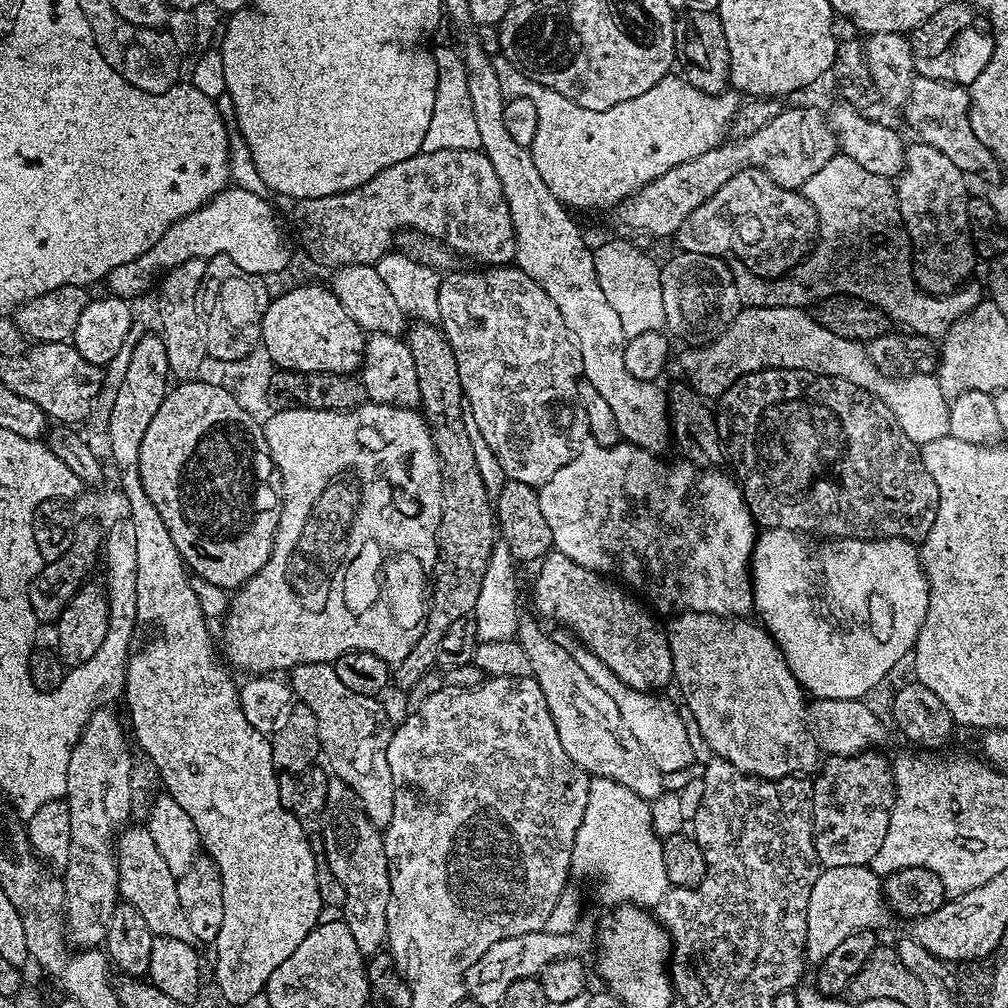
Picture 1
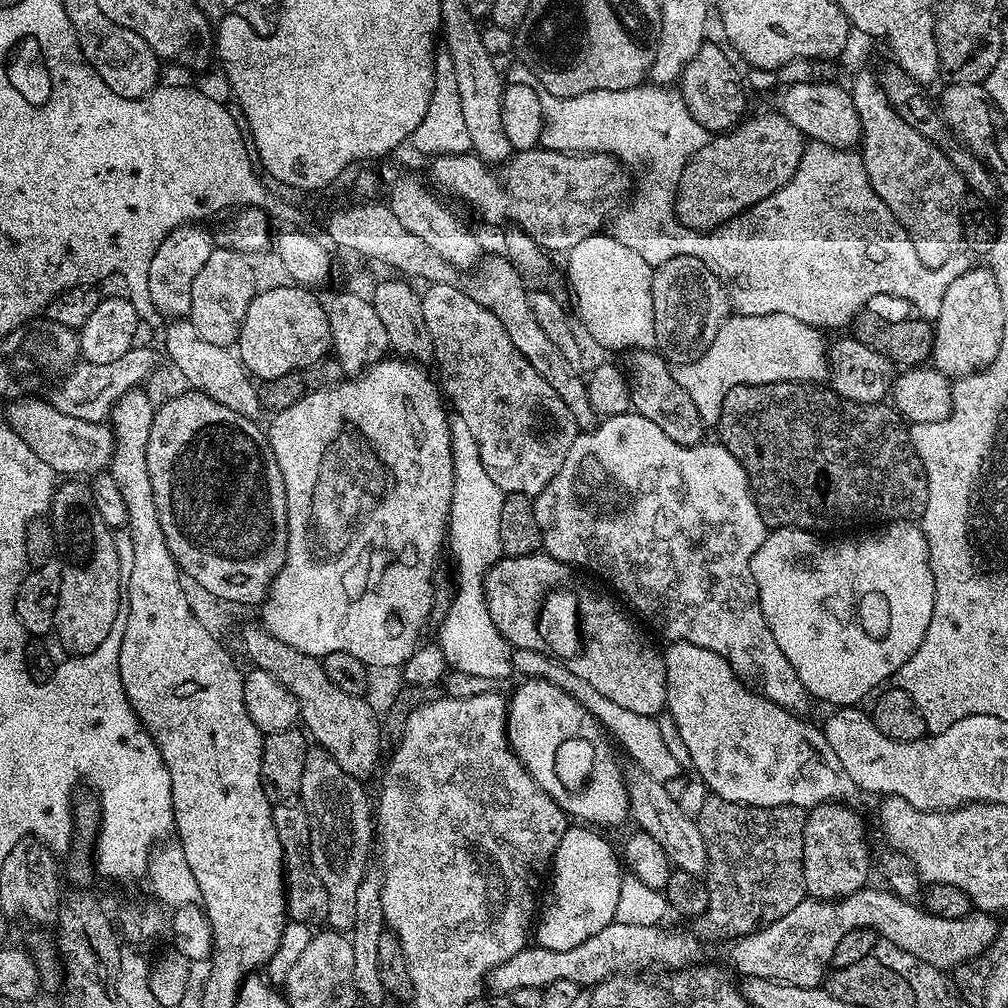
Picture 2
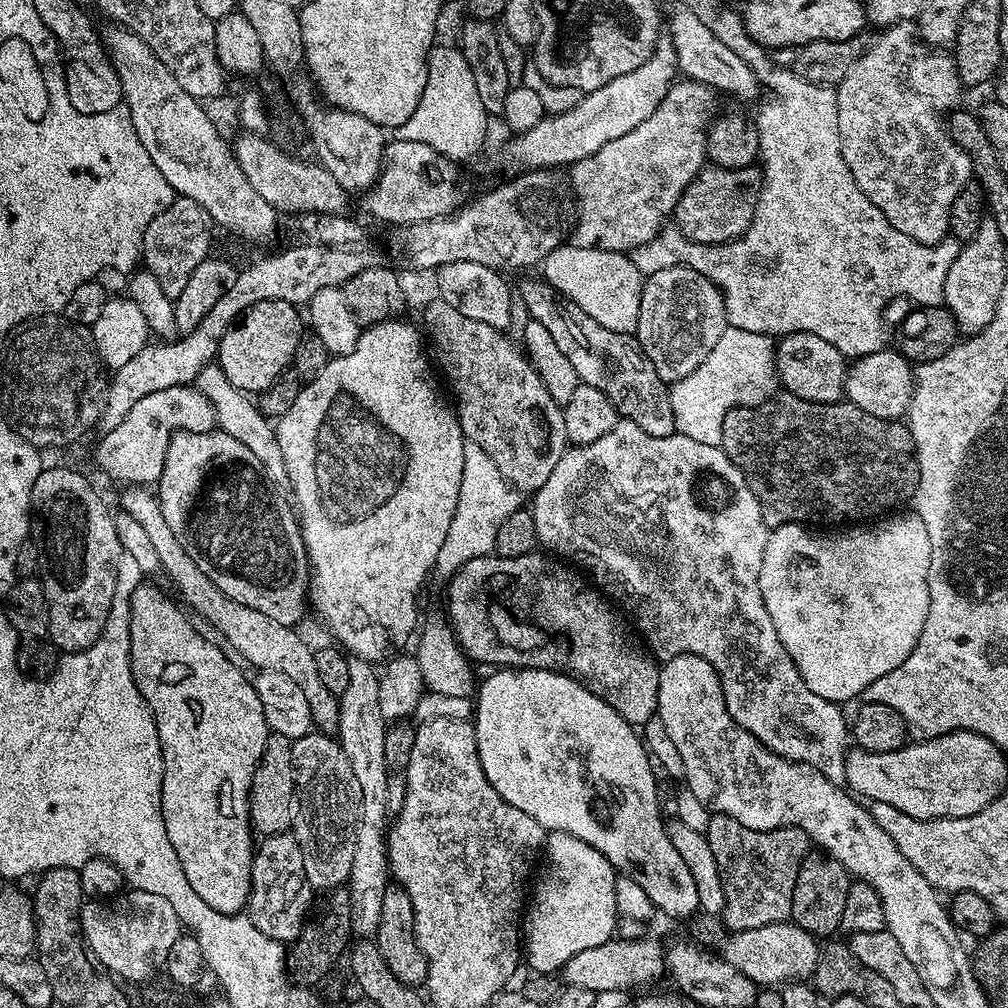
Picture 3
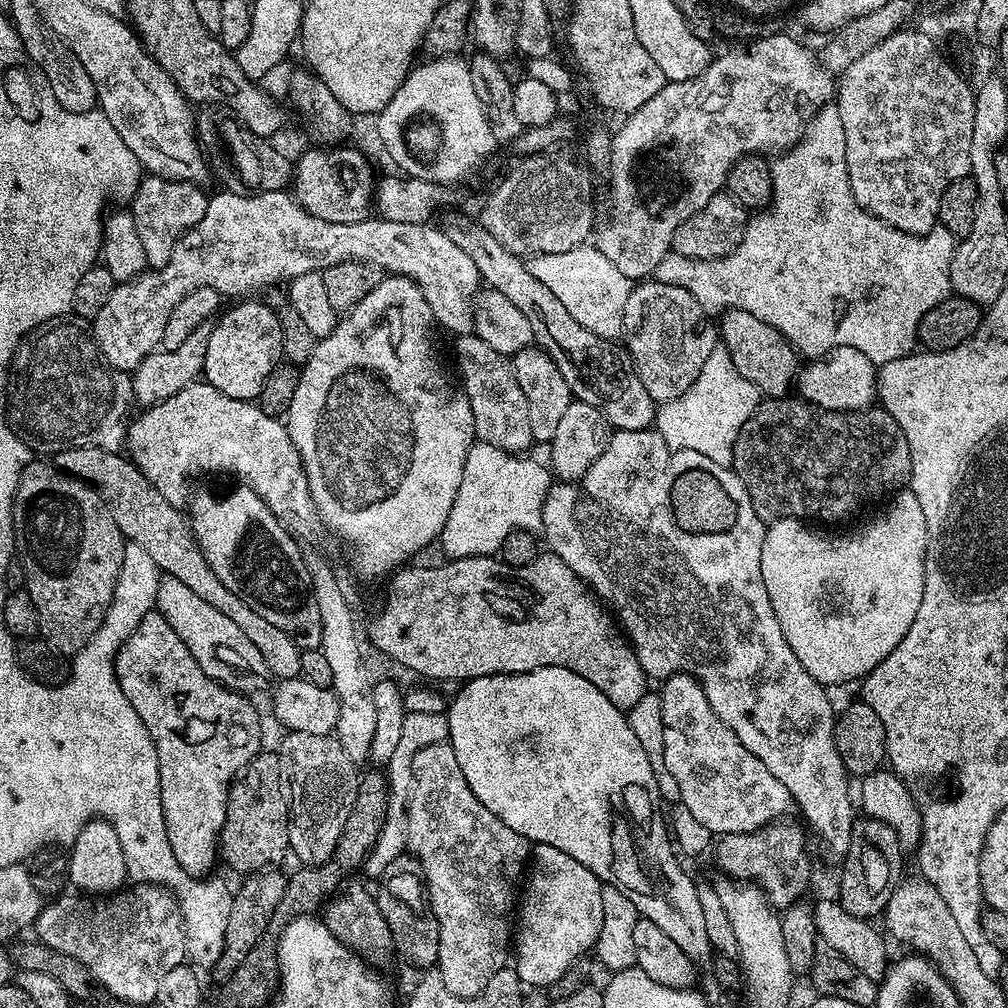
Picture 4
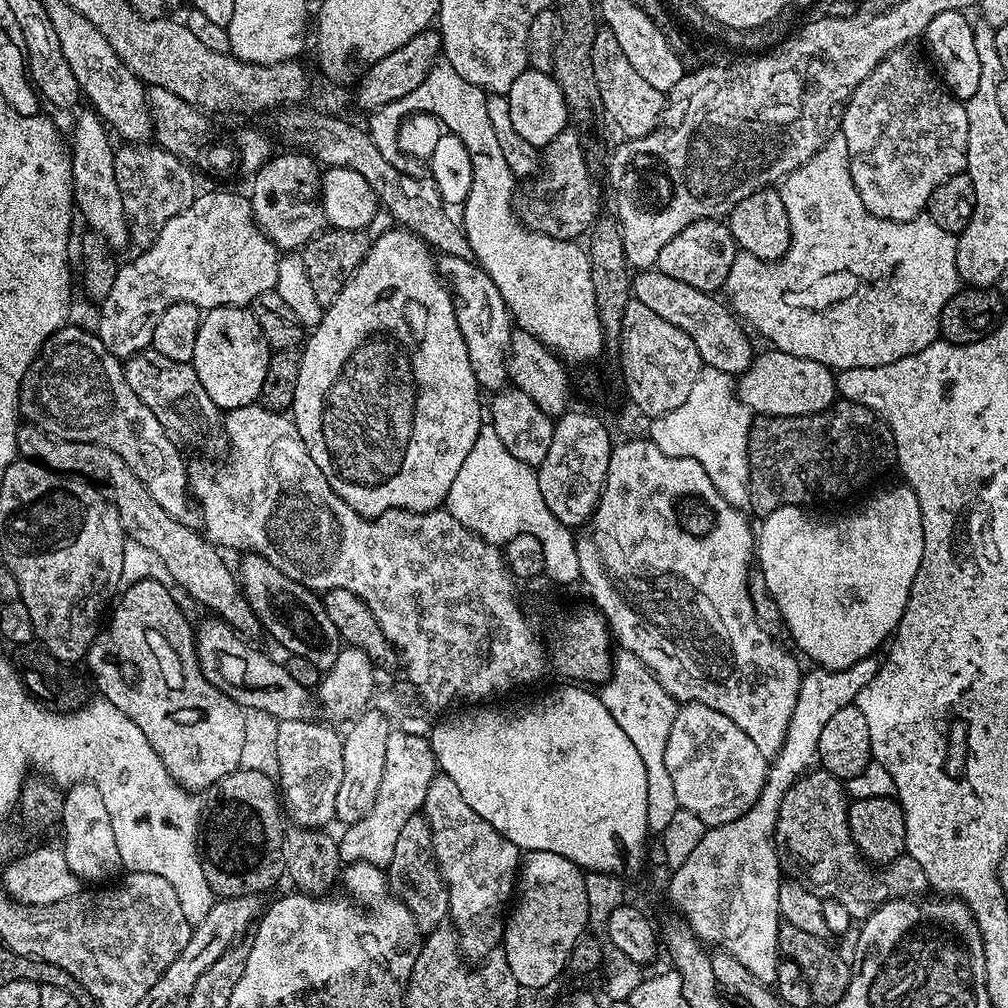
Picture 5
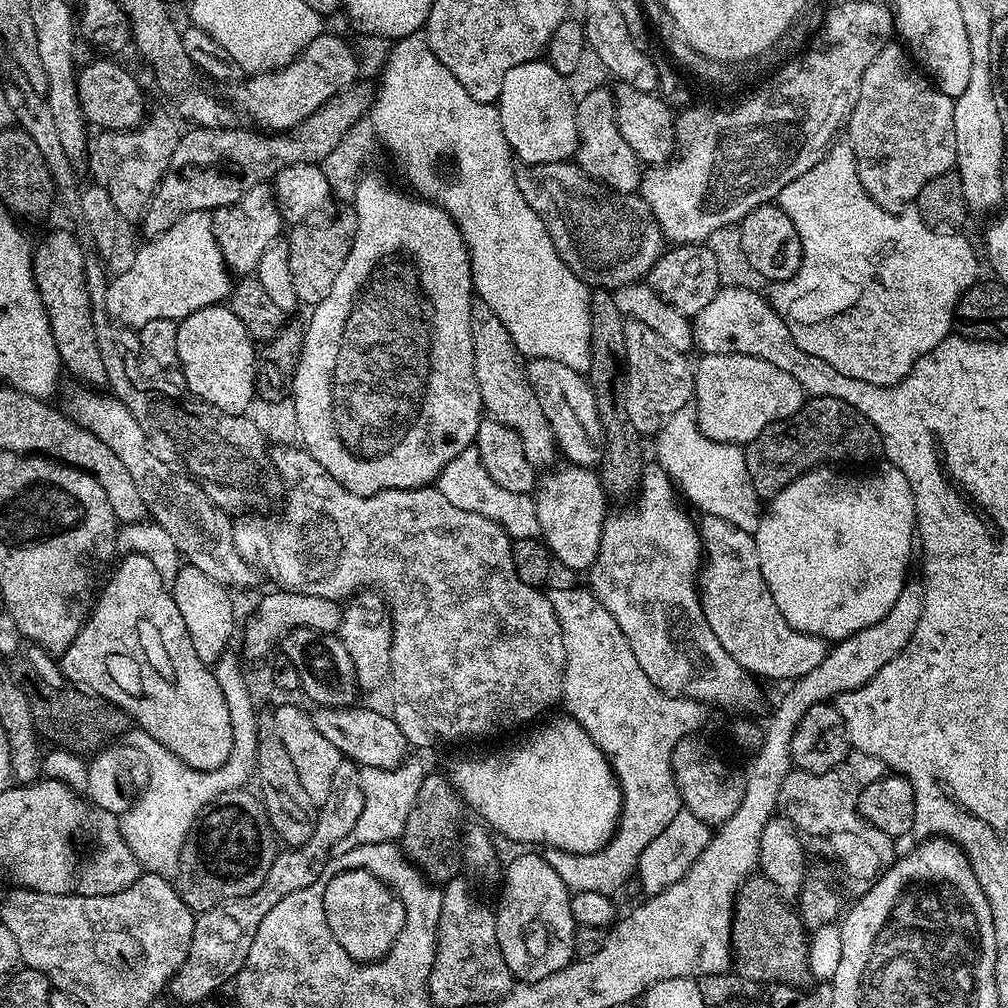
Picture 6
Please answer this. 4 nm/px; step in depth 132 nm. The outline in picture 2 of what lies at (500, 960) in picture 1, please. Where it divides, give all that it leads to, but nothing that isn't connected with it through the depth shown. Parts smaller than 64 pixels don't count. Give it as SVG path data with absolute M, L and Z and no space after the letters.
M614 922L606 930L598 930L594 938L571 947L570 950L546 950L539 946L526 946L514 958L506 958L492 969L486 981L489 989L510 994L519 987L544 989L555 980L574 982L581 986L595 986L611 976L636 974L639 968L652 968L661 964L664 970L679 970L701 963L700 944L688 932L667 932L664 926L630 926Z

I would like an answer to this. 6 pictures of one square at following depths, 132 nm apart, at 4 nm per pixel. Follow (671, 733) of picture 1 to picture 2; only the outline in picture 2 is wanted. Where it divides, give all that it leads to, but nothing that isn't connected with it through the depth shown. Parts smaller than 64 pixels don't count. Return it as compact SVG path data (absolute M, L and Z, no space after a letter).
M569 675L567 677L566 687L568 692L577 702L580 703L586 711L595 716L601 725L606 729L607 735L614 738L615 743L628 751L632 758L631 763L642 769L646 774L650 774L654 778L665 782L672 782L679 772L682 772L681 764L676 761L674 754L670 754L669 747L666 746L665 739L662 738L662 730L660 729L660 721L655 716L647 716L646 714L634 714L634 710L622 710L622 706L618 706L618 702L610 702L610 698L602 698L602 694L598 694L598 690L594 690L594 686L590 686L590 682L582 682L576 676Z

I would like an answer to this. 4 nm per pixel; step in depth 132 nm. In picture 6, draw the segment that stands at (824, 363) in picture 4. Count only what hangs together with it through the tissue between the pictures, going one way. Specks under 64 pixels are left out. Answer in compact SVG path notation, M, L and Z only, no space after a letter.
M704 354L694 364L696 425L706 438L723 444L745 445L767 424L794 415L806 402L804 387L786 370L746 354Z

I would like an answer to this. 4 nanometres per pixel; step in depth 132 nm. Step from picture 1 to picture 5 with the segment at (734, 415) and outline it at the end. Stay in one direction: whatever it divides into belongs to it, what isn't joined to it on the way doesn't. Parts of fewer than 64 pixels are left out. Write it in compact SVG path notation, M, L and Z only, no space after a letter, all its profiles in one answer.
M841 399L824 412L805 416L757 415L748 435L748 508L763 518L787 504L812 506L815 500L824 500L827 496L832 500L844 500L895 464L896 443L888 424L871 408L853 404L850 400Z

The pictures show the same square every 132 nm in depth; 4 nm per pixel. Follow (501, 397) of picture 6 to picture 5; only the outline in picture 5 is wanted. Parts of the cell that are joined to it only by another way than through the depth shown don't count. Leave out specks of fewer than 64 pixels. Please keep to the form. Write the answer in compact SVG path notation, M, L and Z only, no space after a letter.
M441 255L437 261L437 271L447 278L454 293L453 300L458 318L458 330L466 338L466 350L470 350L470 366L474 366L474 378L481 389L495 394L509 383L508 342L514 331L514 321L501 291L483 267L471 259Z

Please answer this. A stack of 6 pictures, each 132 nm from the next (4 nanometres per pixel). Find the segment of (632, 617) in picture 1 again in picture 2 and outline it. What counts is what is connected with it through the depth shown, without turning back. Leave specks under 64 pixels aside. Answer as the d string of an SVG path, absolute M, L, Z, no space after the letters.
M543 551L535 552L533 556L504 556L484 575L484 601L488 607L488 613L492 619L493 626L506 638L513 649L524 652L541 652L544 656L553 656L560 664L565 664L571 675L576 676L582 682L590 682L602 698L610 698L610 702L618 702L622 710L634 710L634 714L646 714L647 716L659 717L665 711L668 702L668 683L666 682L666 666L664 665L663 655L636 629L636 624L611 600L613 597L599 596L592 588L587 588L582 581L576 580L577 573L561 560L555 560L553 556L545 554Z

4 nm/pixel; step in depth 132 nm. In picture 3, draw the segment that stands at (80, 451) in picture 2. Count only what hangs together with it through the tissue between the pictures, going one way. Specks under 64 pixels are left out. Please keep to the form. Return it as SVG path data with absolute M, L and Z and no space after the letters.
M170 386L170 390L158 390L158 394L146 394L139 402L134 402L130 414L114 426L114 430L103 433L96 448L96 460L108 476L121 480L124 486L156 486L160 483L162 466L166 462L166 450L175 432L211 432L217 427L214 406L194 386Z

